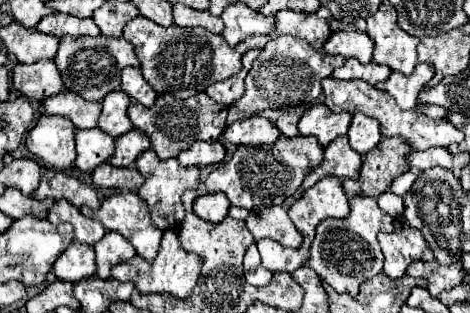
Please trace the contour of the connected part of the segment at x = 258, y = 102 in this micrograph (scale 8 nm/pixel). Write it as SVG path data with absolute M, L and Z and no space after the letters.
M278 36L266 44L266 48L260 52L260 56L254 60L248 76L246 76L246 92L242 98L234 102L240 114L252 116L260 114L266 108L290 108L300 104L314 102L322 88L320 80L330 76L336 66L342 66L346 62L344 56L328 56L320 50L314 50L308 42L302 42L300 38L292 36Z

